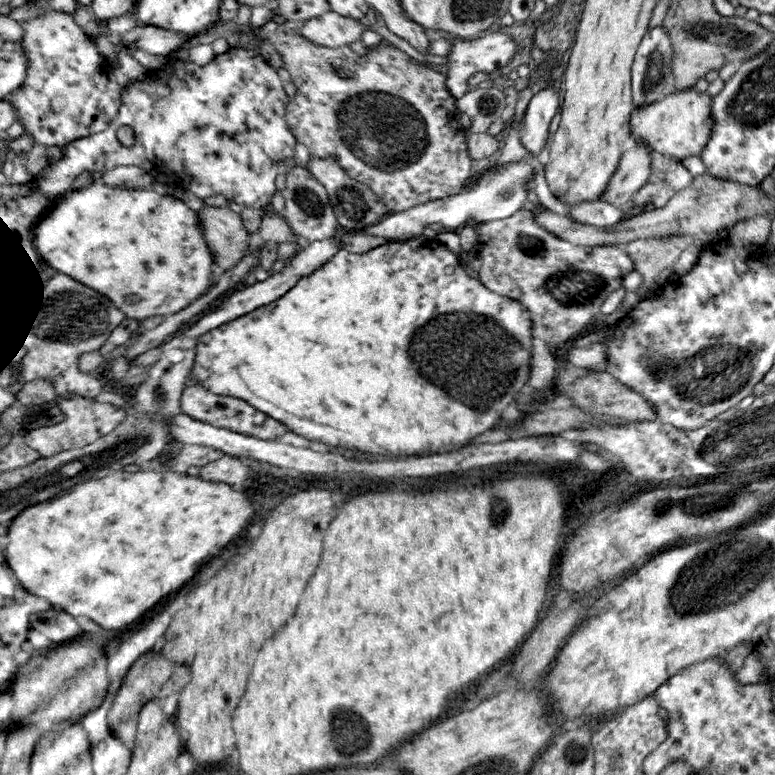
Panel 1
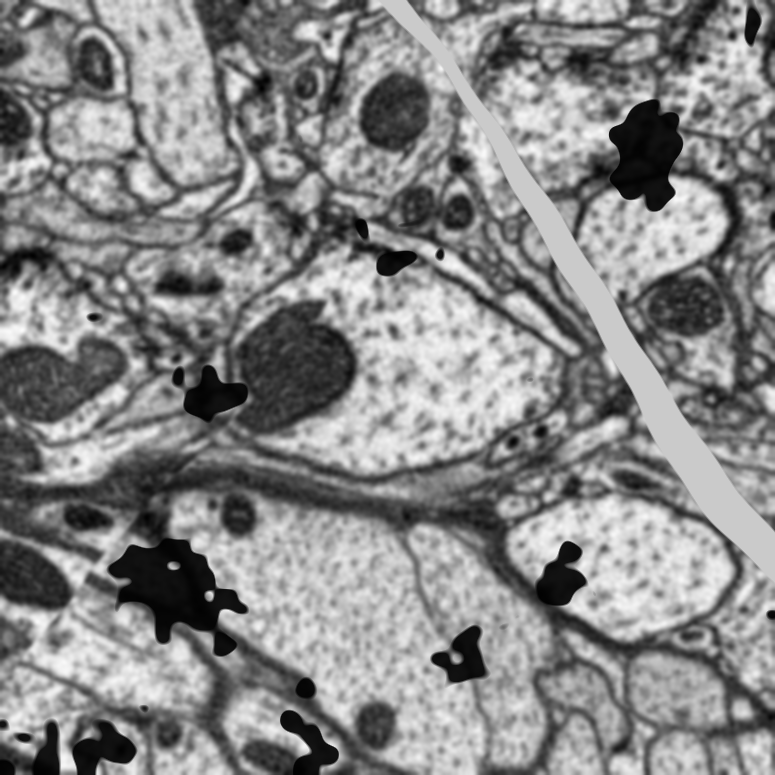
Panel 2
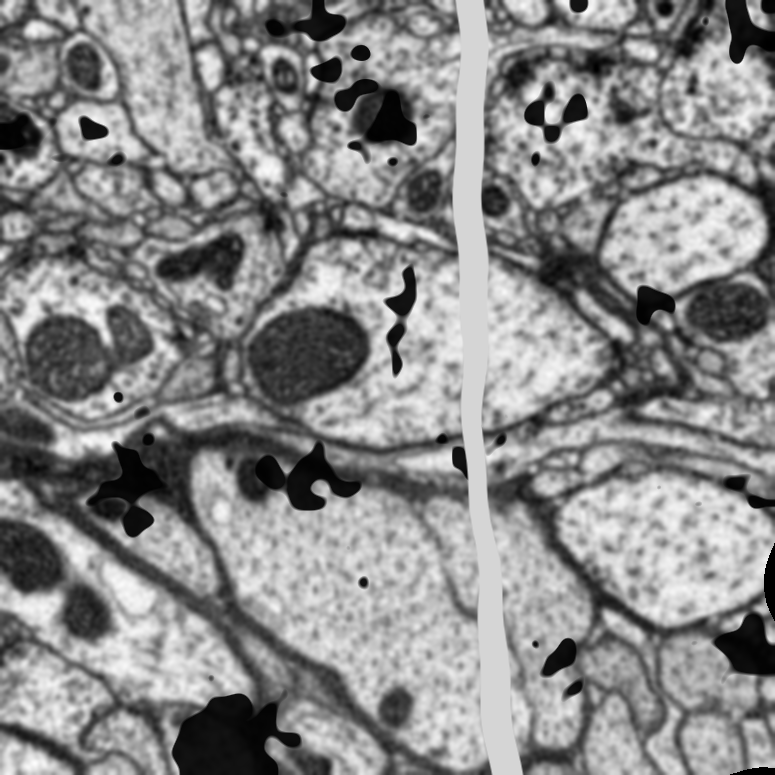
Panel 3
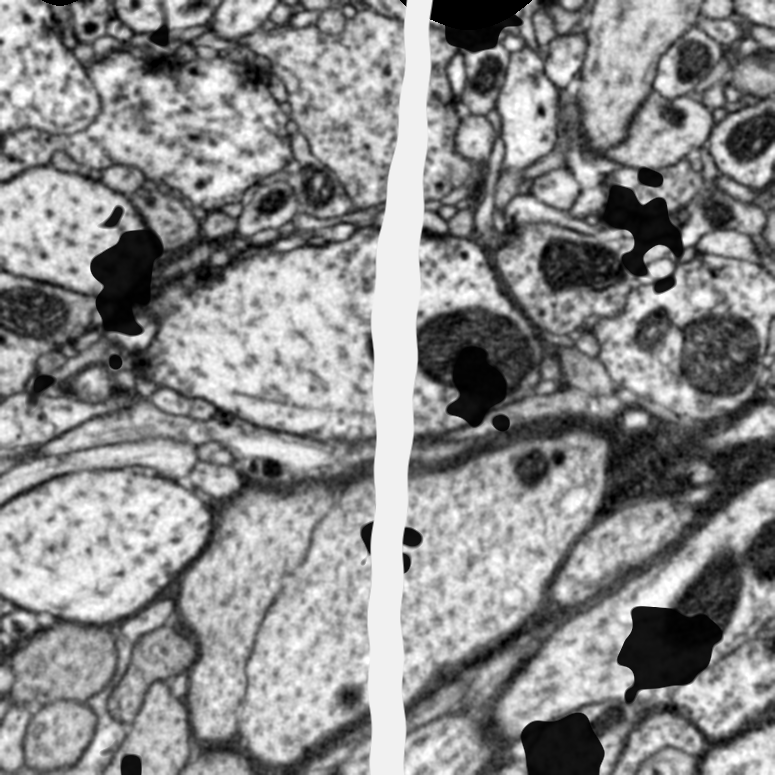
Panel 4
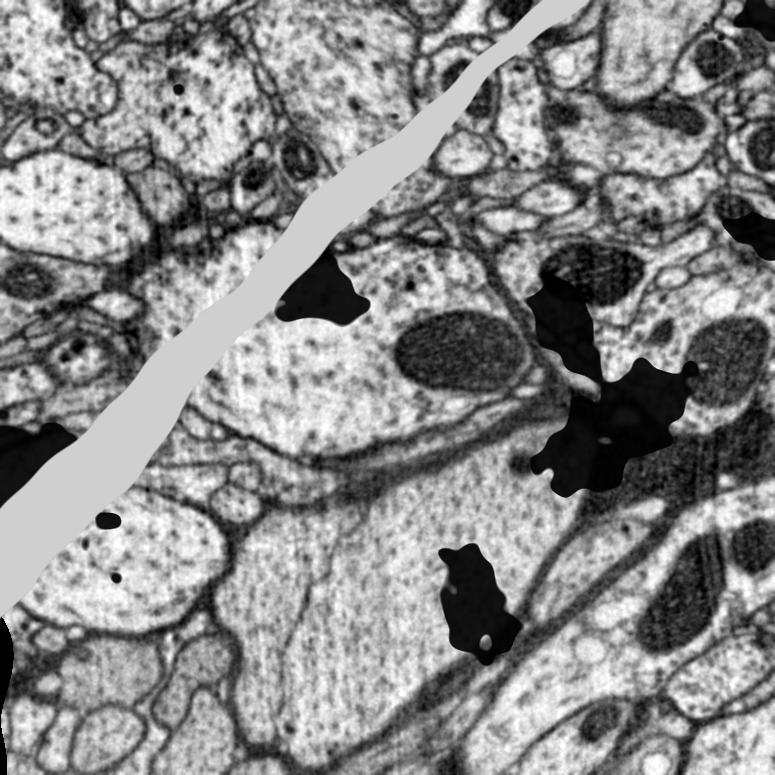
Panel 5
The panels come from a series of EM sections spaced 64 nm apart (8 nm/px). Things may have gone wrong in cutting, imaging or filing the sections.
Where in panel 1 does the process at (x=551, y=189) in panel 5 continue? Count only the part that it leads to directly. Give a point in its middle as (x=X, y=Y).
(x=597, y=213)

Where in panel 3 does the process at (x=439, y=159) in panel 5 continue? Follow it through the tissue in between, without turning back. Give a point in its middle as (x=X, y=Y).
(x=293, y=130)

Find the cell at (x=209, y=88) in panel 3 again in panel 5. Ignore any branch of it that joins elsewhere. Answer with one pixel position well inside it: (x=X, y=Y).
(x=571, y=63)

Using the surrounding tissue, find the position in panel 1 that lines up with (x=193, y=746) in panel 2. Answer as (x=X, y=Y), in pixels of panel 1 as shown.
(x=553, y=760)

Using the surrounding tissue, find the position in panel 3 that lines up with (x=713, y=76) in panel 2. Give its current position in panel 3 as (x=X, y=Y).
(x=706, y=82)

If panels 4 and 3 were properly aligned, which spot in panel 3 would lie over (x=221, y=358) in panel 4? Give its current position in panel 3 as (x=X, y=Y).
(x=547, y=358)

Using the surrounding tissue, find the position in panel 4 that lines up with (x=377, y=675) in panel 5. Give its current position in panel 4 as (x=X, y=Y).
(x=351, y=652)

